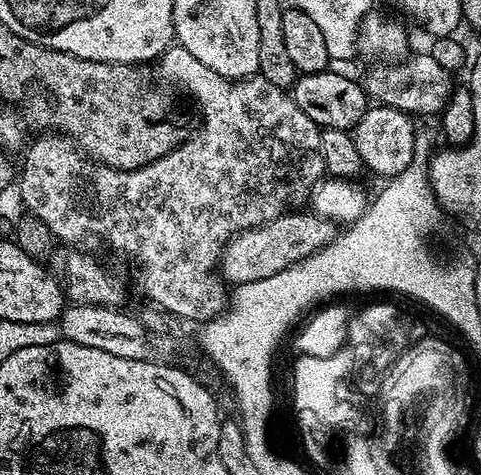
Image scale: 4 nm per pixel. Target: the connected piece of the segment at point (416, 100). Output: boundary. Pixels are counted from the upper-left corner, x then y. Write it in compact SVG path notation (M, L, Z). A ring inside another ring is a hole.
M428 53L413 54L400 62L377 62L362 79L369 100L383 99L386 106L402 110L409 116L437 116L448 104L454 88L453 76Z

